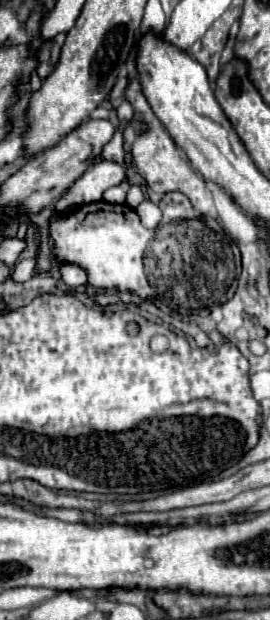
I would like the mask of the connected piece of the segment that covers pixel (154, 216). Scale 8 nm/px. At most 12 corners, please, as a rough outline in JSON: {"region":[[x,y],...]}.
{"region":[[150,200],[134,210],[148,228],[160,224],[162,212]]}

